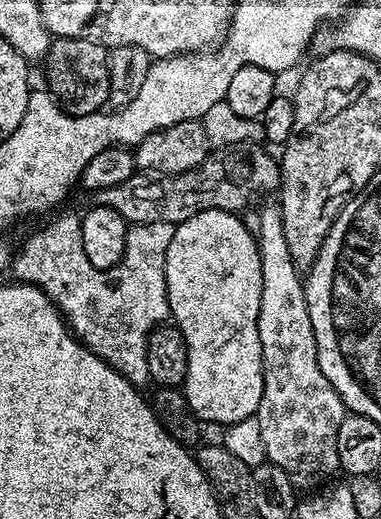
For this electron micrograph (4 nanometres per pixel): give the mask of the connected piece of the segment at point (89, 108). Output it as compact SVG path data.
M53 37L49 42L49 51L44 58L45 73L49 76L48 92L57 98L57 104L72 117L82 117L88 113L96 113L106 108L109 100L109 72L107 63L109 62L109 49L106 46L79 39L78 37Z

